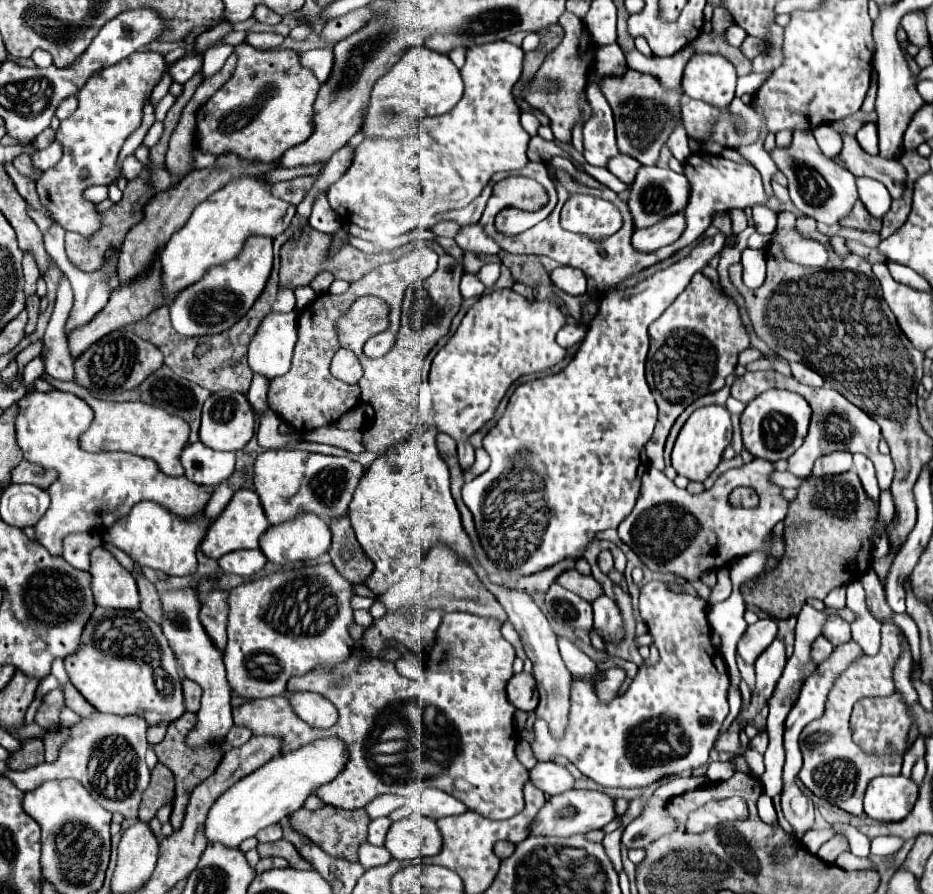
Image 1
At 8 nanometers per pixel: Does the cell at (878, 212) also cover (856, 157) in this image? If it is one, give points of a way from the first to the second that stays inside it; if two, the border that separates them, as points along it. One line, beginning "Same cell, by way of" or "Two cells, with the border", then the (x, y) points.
Two cells, with the border (856, 178), (867, 177), (881, 181), (886, 186), (886, 189), (888, 189), (888, 193), (890, 193), (890, 197), (893, 200)

